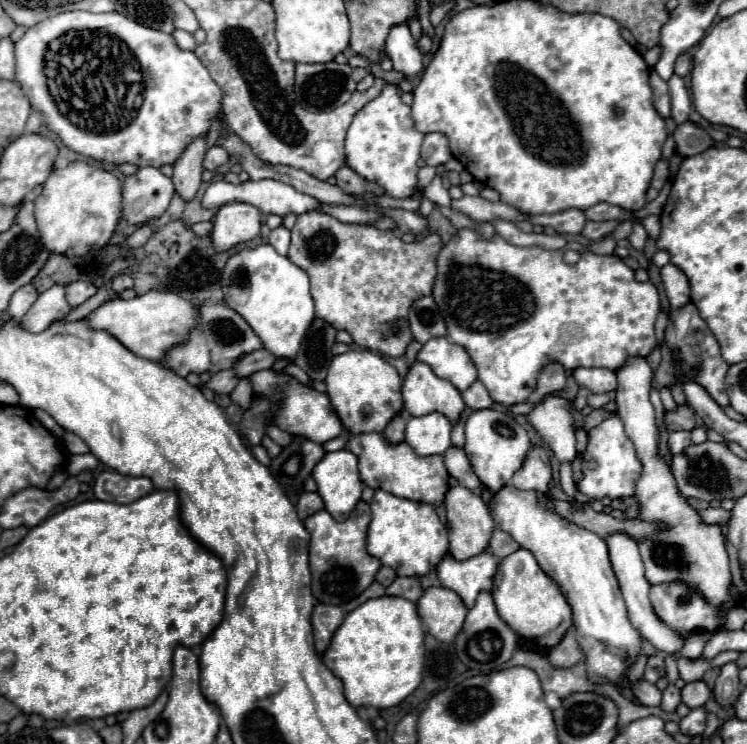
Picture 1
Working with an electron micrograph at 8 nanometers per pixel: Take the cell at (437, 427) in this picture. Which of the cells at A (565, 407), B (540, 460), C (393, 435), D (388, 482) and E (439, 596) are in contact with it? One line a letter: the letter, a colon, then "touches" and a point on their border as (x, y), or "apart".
A: apart
B: apart
C: touches (404, 428)
D: touches (419, 454)
E: apart

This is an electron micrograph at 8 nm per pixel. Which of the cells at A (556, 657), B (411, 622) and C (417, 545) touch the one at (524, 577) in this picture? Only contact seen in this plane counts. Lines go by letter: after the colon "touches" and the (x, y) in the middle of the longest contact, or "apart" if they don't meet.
A: touches (562, 638)
B: apart
C: apart

